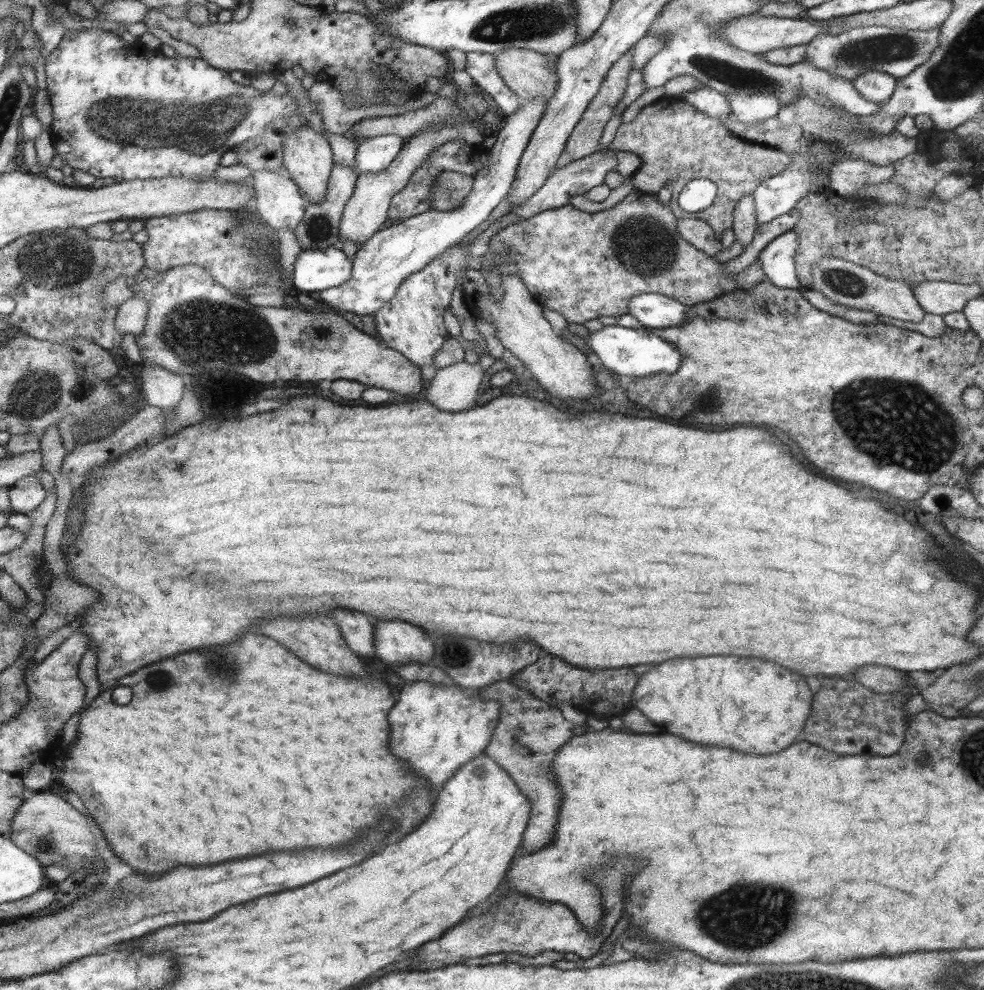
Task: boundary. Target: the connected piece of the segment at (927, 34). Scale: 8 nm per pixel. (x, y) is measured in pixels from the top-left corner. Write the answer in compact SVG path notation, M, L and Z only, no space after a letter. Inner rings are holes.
M867 26L852 28L836 36L820 33L807 45L806 58L802 61L810 61L815 68L829 72L832 77L842 77L850 81L870 70L886 72L902 80L933 56L934 50L940 44L938 36L940 26L928 30Z

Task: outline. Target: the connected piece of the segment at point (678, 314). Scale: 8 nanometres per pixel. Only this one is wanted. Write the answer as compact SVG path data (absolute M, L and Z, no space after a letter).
M647 293L640 297L631 299L630 310L628 314L635 316L644 327L648 329L666 329L669 327L678 326L684 322L684 318L688 313L689 307L678 300L673 300L664 294Z

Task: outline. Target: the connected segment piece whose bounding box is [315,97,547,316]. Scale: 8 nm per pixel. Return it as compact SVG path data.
M534 97L532 101L520 105L514 113L504 117L504 127L498 132L494 147L489 150L490 157L476 174L473 190L466 196L466 201L460 208L448 212L428 210L379 230L372 238L358 246L353 260L352 278L342 286L323 290L315 295L316 298L339 312L358 316L374 315L382 306L393 301L406 278L424 270L438 255L450 246L460 243L471 230L485 222L492 210L507 198L526 145L545 114L546 107L542 97Z

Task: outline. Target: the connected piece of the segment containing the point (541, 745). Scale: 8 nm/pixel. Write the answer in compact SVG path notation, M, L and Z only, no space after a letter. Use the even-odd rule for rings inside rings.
M504 679L477 690L484 701L500 701L501 716L492 740L485 749L486 757L495 760L509 772L517 782L522 793L530 799L533 812L526 824L525 834L517 856L532 854L542 850L552 842L558 827L561 812L562 787L558 785L557 776L551 772L550 766L557 754L574 736L580 736L591 729L587 723L576 725L565 718L558 706L542 701L528 689L520 689L509 679Z

